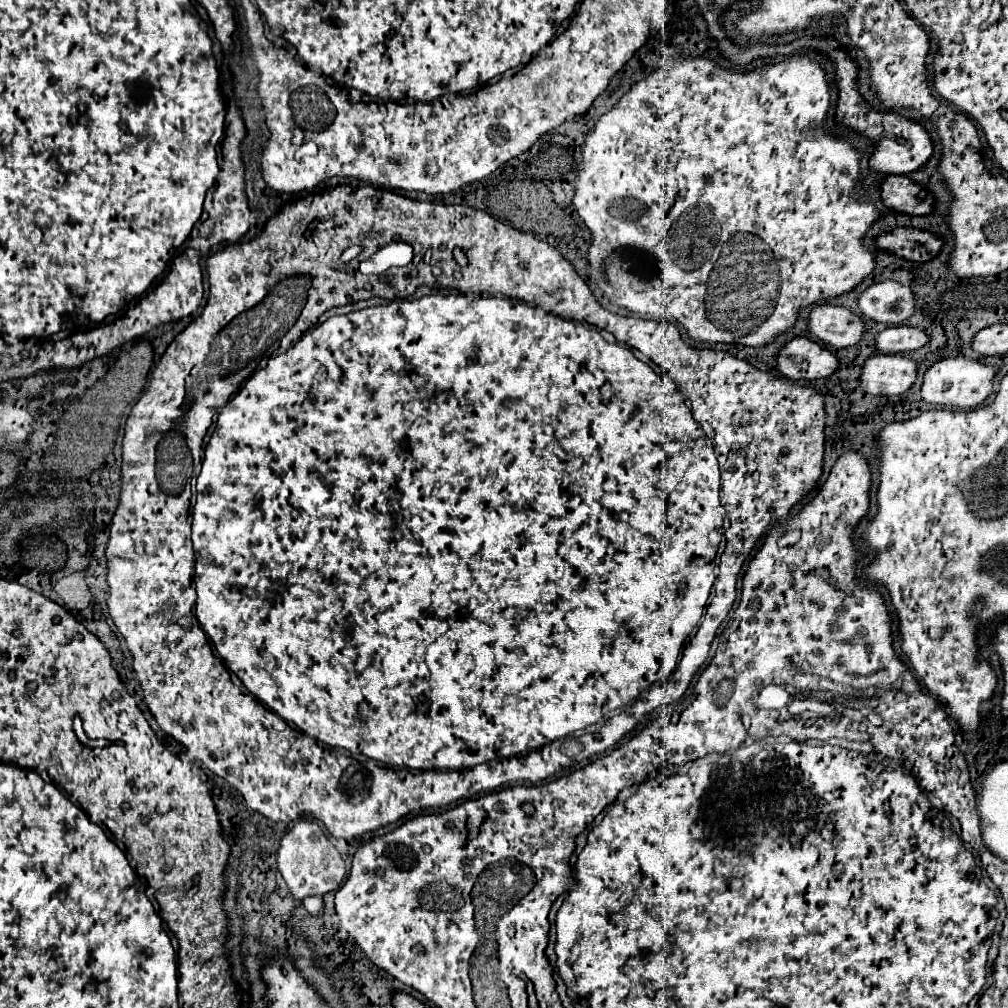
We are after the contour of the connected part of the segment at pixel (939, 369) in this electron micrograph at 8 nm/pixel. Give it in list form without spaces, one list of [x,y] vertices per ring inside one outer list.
[[[966,357],[942,359],[926,371],[922,399],[926,403],[934,403],[934,405],[974,409],[974,407],[982,405],[988,399],[988,395],[992,393],[996,373],[998,373],[998,369],[994,369],[992,365],[984,365],[980,361],[974,361],[974,359],[966,359]]]

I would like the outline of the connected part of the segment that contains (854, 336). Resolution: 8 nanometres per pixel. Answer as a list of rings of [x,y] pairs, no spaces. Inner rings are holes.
[[[818,305],[810,313],[810,331],[826,345],[844,349],[862,341],[866,325],[858,315],[844,307]]]

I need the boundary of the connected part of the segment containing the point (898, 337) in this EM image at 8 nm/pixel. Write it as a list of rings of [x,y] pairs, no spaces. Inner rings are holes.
[[[896,325],[884,329],[876,337],[876,347],[880,353],[910,353],[928,343],[928,335],[922,329],[908,327],[908,325]]]

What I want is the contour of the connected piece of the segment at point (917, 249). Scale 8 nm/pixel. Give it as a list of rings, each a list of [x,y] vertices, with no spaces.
[[[902,227],[890,233],[882,233],[876,241],[878,241],[878,247],[918,263],[932,261],[942,251],[942,245],[944,245],[942,237],[914,227]]]

